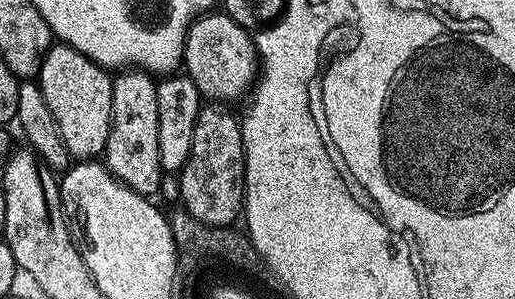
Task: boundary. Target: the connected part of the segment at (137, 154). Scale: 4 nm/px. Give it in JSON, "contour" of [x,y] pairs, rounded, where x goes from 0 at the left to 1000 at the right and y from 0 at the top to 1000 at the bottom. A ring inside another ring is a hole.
{"contour":[[[264,221],[243,227],[221,244],[216,284],[219,288],[219,368],[216,371],[216,431],[208,485],[198,515],[216,585],[225,589],[235,612],[250,619],[258,639],[272,642],[287,662],[299,659],[309,612],[320,599],[320,579],[309,538],[305,502],[305,268],[295,244]]]}

